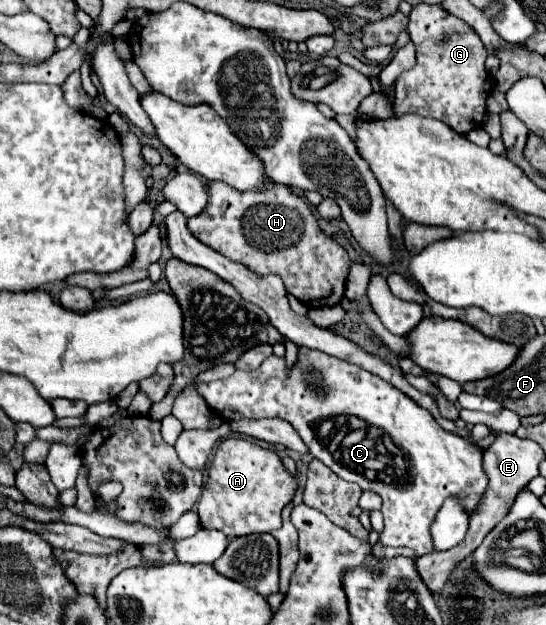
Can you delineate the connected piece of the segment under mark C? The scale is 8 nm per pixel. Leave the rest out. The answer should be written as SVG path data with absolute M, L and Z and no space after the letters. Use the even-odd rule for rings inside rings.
M299 348L295 364L289 368L285 356L279 358L271 354L255 370L235 370L229 378L199 382L195 384L199 396L205 398L207 406L223 422L235 422L239 418L283 418L287 420L309 446L309 452L329 466L339 478L359 484L363 490L373 490L383 498L381 514L385 520L385 530L379 540L385 546L409 546L423 556L433 552L431 544L431 524L447 496L463 496L463 504L473 512L485 492L487 474L481 466L481 450L459 440L455 434L445 432L435 424L435 418L415 404L407 394L389 384L387 380L357 368L335 356L313 348ZM309 372L321 378L321 384L311 388Z

